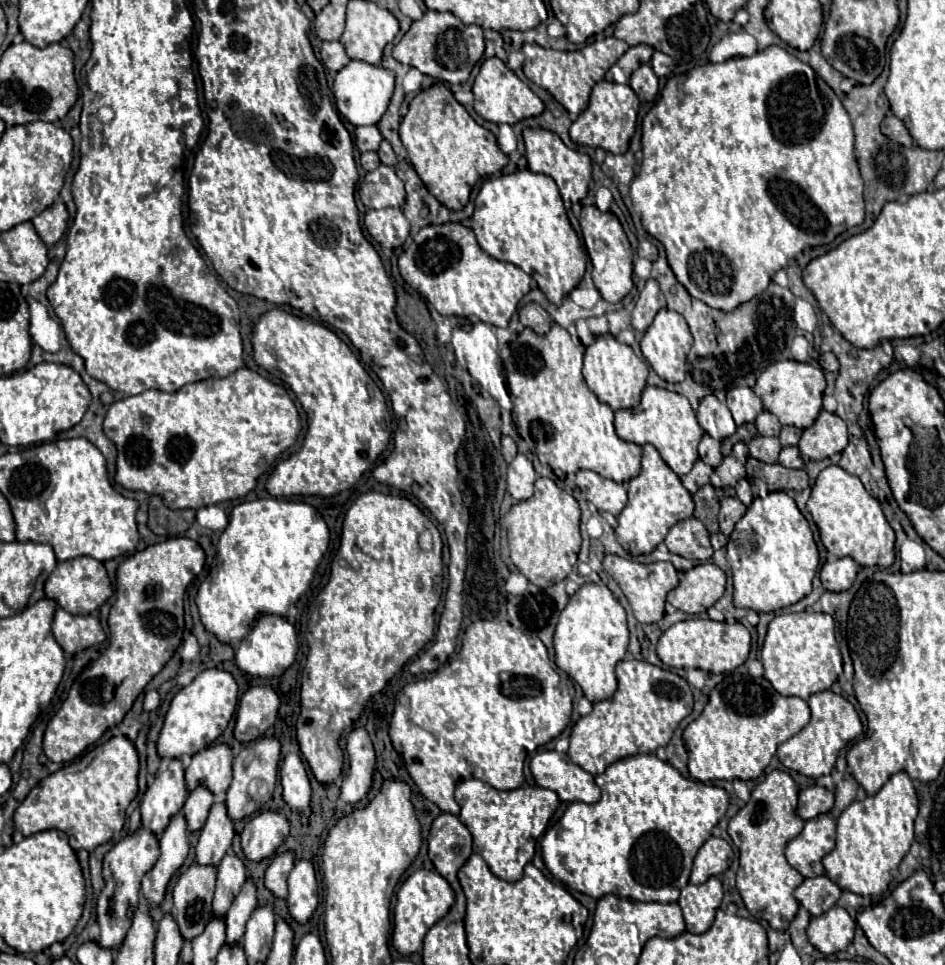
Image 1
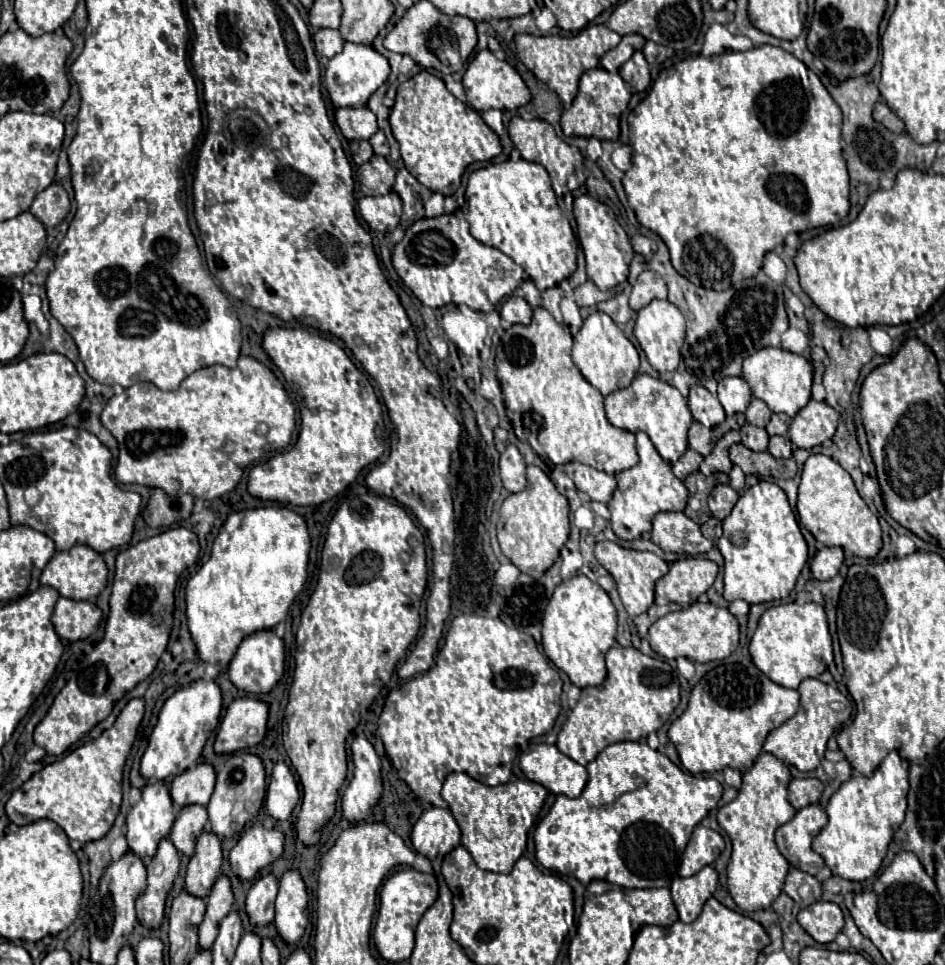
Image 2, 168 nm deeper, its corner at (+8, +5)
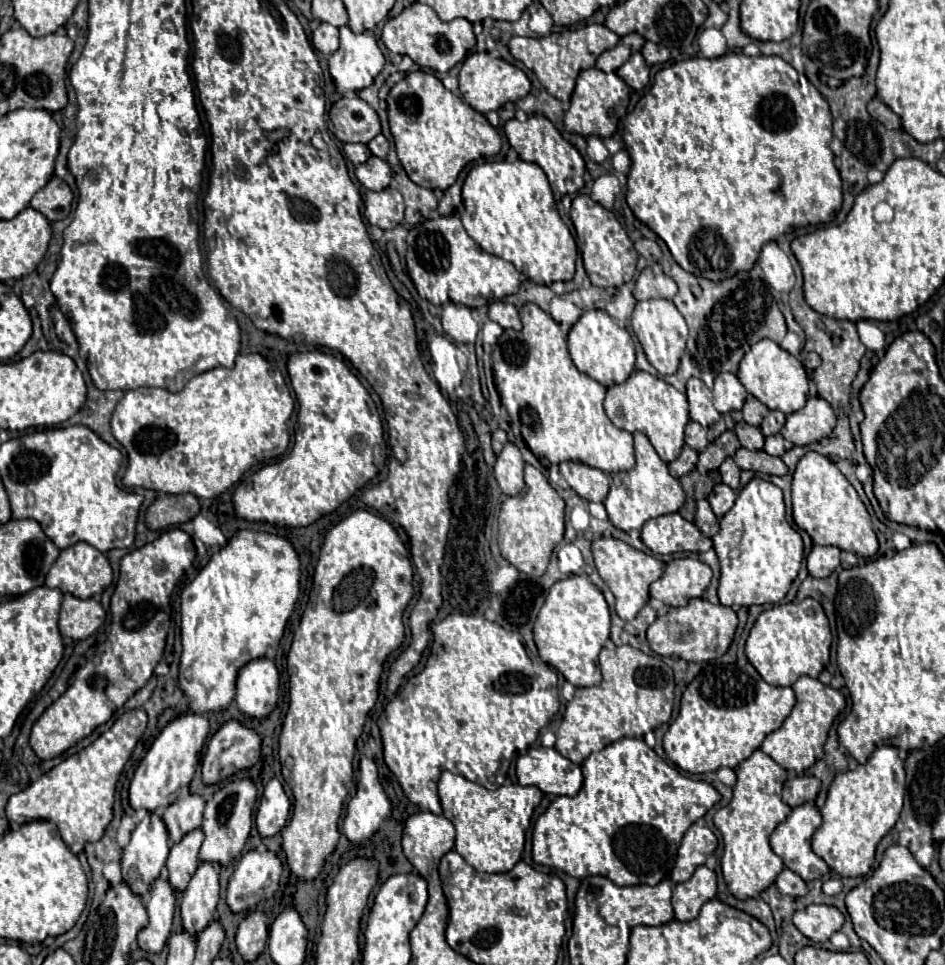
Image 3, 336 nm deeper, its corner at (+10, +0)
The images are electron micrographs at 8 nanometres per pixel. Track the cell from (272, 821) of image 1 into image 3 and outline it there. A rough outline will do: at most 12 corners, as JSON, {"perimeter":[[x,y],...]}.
{"perimeter":[[248,850],[228,882],[228,906],[246,912],[278,888],[276,852]]}

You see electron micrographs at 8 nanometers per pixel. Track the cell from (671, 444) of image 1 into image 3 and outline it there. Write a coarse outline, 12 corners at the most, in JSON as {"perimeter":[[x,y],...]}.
{"perimeter":[[634,370],[606,390],[616,428],[648,436],[664,462],[678,458],[686,396]]}

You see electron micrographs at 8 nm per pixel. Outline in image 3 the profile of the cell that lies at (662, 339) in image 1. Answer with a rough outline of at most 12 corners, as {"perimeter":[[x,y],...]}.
{"perimeter":[[670,300],[638,302],[632,330],[648,362],[674,374],[688,328]]}

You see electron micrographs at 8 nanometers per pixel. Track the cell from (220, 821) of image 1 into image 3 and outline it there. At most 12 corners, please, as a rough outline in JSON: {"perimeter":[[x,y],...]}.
{"perimeter":[[200,862],[182,894],[182,926],[214,920],[218,870]]}

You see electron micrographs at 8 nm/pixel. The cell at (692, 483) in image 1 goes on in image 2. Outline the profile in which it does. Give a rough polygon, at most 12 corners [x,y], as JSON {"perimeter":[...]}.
{"perimeter":[[688,451],[672,465],[674,475],[682,481],[698,471],[702,455]]}

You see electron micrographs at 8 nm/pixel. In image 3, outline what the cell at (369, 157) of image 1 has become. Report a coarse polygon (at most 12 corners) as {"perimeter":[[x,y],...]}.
{"perimeter":[[346,144],[344,154],[354,166],[368,160],[366,144]]}

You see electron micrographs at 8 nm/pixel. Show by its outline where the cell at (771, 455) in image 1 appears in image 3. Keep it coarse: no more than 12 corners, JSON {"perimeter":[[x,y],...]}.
{"perimeter":[[738,422],[734,432],[744,448],[762,450],[760,428]]}

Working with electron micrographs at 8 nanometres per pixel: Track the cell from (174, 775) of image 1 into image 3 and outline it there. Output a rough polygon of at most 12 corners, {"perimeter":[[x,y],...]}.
{"perimeter":[[156,812],[136,824],[122,852],[124,882],[140,896],[168,858]]}

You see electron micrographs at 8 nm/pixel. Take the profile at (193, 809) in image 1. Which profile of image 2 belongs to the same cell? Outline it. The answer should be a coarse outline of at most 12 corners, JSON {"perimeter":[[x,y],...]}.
{"perimeter":[[182,807],[170,841],[192,857],[208,825],[206,807]]}

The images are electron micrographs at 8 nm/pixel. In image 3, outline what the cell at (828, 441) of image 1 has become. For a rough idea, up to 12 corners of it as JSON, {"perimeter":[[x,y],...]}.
{"perimeter":[[810,396],[786,416],[782,436],[808,446],[830,436],[836,416],[830,404]]}

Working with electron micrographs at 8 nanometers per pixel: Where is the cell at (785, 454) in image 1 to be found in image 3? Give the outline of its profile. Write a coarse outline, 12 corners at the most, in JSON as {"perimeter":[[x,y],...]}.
{"perimeter":[[782,434],[766,438],[764,450],[770,456],[782,456],[786,452]]}

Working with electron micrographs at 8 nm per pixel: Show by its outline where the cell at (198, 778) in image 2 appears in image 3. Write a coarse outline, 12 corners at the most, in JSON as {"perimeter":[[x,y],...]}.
{"perimeter":[[188,792],[170,804],[162,820],[170,840],[202,824],[204,798]]}

